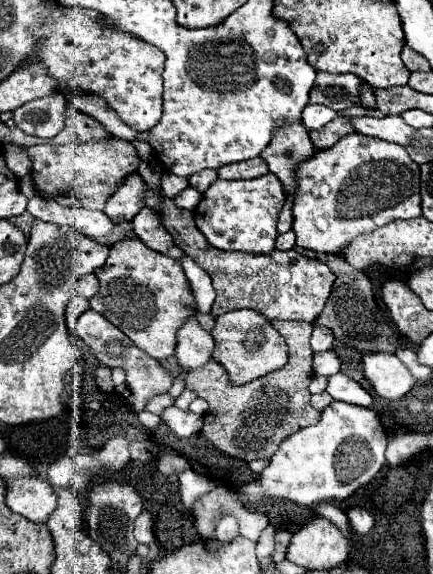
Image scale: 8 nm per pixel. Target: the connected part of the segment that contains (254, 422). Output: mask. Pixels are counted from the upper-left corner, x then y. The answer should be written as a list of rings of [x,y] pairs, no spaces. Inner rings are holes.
[[[275,320],[273,326],[289,346],[289,362],[283,368],[245,386],[233,386],[227,380],[227,372],[215,360],[205,362],[201,368],[189,370],[185,376],[185,388],[209,402],[209,412],[203,416],[201,434],[213,442],[217,450],[245,462],[271,458],[287,436],[305,426],[317,424],[321,418],[321,414],[309,404],[311,394],[307,390],[313,378],[313,352],[309,346],[313,324]]]

